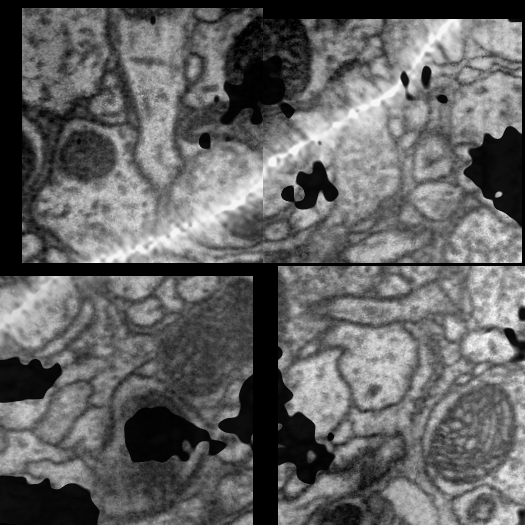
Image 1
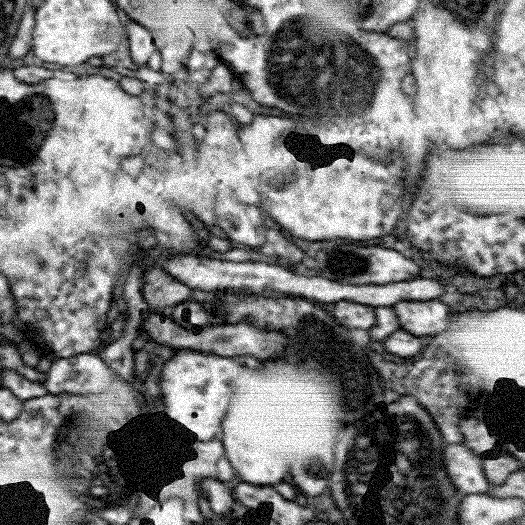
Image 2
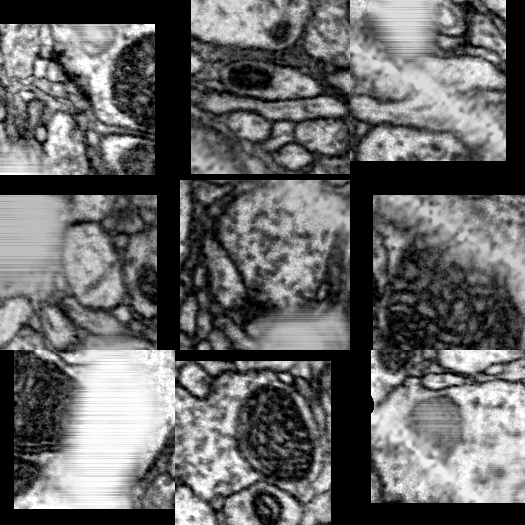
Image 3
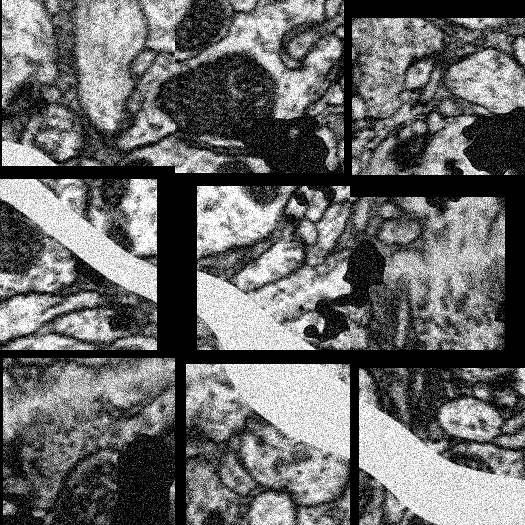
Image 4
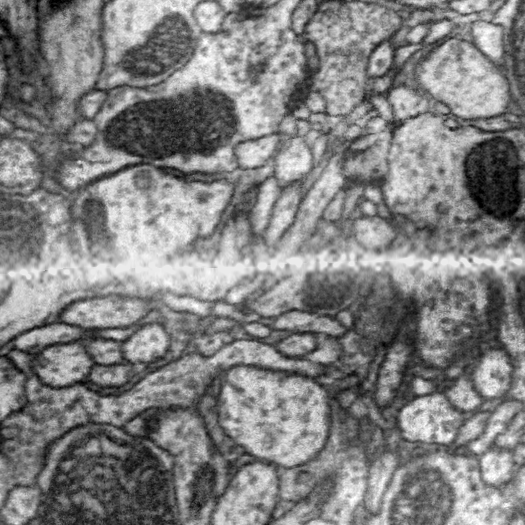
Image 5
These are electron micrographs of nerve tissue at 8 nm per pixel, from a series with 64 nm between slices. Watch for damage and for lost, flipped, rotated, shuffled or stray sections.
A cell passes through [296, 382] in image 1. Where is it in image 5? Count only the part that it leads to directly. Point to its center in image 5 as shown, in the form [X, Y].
[246, 507]

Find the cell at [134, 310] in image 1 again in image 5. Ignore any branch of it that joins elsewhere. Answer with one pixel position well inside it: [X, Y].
[116, 375]

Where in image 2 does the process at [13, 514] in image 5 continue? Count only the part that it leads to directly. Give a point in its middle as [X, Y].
[464, 468]

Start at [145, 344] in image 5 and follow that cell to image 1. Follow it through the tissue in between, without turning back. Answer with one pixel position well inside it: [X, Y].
[196, 287]

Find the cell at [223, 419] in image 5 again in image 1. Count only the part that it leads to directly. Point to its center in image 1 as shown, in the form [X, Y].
[378, 362]

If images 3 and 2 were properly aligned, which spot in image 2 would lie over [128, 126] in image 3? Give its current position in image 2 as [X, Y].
[288, 114]

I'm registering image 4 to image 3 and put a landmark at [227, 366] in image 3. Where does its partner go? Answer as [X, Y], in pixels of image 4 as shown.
[509, 435]

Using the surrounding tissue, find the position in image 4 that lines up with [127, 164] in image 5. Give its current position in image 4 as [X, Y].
[167, 132]

